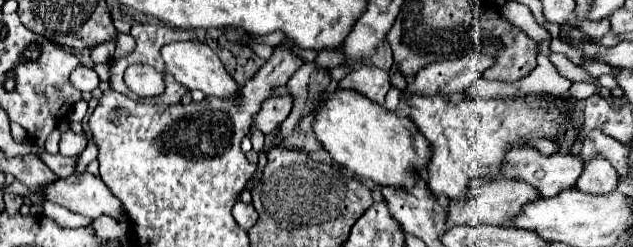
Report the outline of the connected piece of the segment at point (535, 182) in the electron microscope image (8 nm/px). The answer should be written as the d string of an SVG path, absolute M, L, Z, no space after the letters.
M517 145L513 149L507 151L505 159L503 159L503 173L509 179L523 179L527 183L531 183L533 187L537 187L541 191L543 197L555 197L565 189L573 189L577 179L583 173L583 159L581 157L573 157L573 155L541 155L535 147L531 145Z

